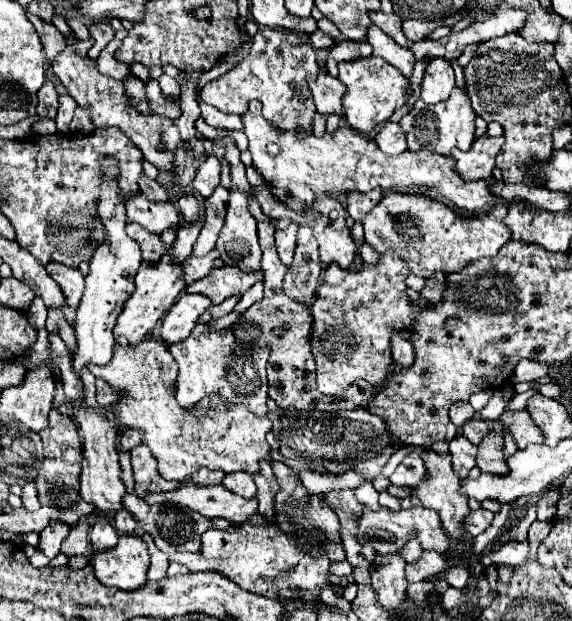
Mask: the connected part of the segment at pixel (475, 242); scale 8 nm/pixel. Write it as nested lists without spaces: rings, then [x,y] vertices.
[[[388,193],[380,201],[380,207],[366,215],[364,239],[378,253],[394,251],[408,263],[414,275],[430,279],[438,271],[456,273],[476,259],[494,257],[500,247],[510,241],[510,231],[502,223],[504,215],[506,207],[494,207],[478,219],[462,219],[440,201],[422,195]]]

